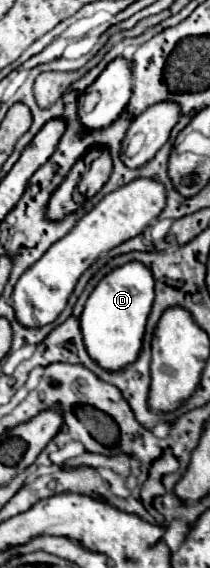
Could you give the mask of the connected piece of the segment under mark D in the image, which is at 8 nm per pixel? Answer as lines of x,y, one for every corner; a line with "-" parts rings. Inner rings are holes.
132,260
124,266
118,266
98,282
80,316
80,328
88,354
104,370
120,370
138,358
152,302
154,278
142,262

